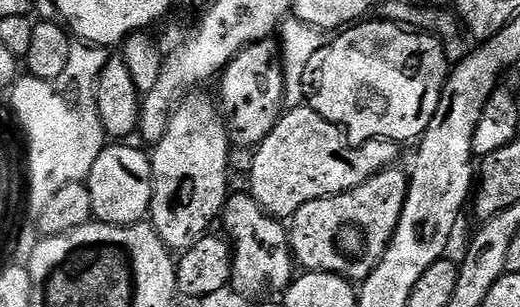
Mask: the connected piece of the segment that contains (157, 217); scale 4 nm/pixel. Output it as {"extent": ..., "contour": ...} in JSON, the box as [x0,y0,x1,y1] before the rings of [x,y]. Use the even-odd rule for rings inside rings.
{"extent":[149,91,232,251],"contour":[[[192,91],[171,111],[167,134],[159,144],[154,146],[150,154],[151,170],[153,171],[153,199],[149,223],[157,231],[167,248],[172,251],[182,251],[193,247],[202,237],[208,236],[211,224],[216,224],[222,214],[223,206],[227,204],[227,173],[231,159],[232,142],[229,140],[227,122],[217,104],[216,98],[202,91]]]}

